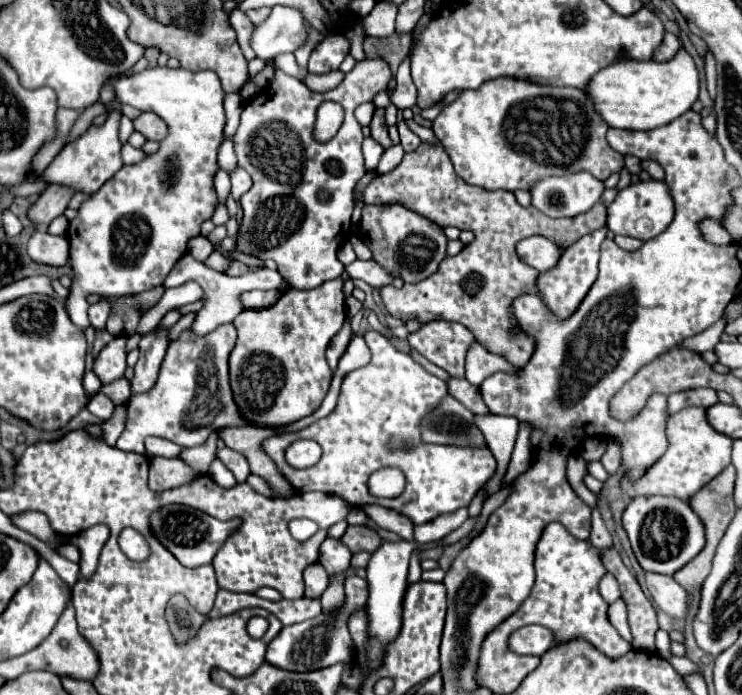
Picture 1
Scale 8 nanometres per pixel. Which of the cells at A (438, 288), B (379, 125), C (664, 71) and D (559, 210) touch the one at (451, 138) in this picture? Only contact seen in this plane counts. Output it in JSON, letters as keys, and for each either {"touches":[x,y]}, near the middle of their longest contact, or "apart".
{"A":{"touches":[463,178]},"B":"apart","C":{"touches":[597,108]},"D":{"touches":[569,173]}}

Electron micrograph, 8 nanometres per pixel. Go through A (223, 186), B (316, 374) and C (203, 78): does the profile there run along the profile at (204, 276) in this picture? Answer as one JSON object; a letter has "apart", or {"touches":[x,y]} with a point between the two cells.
{"A":"apart","B":{"touches":[237,314]},"C":{"touches":[172,267]}}

